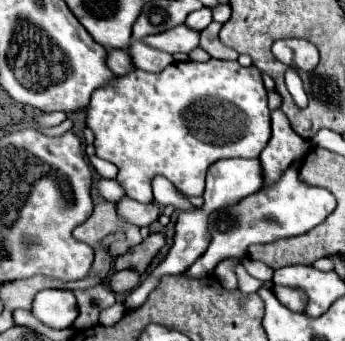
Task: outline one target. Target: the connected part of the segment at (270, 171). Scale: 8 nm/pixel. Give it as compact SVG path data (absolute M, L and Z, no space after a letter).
M272 110L270 118L272 118L272 138L258 158L260 166L262 166L264 186L278 182L282 172L294 160L300 160L310 150L310 142L306 142L292 130L292 126L282 110Z

